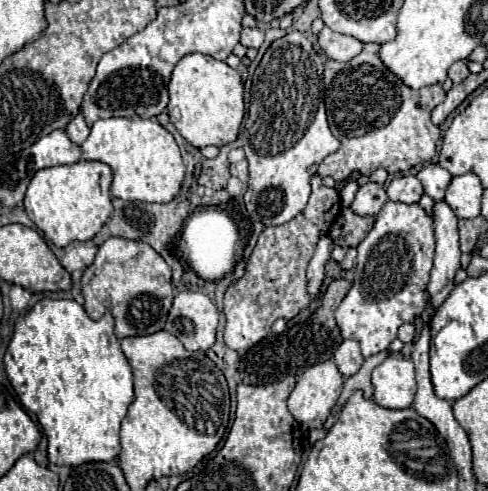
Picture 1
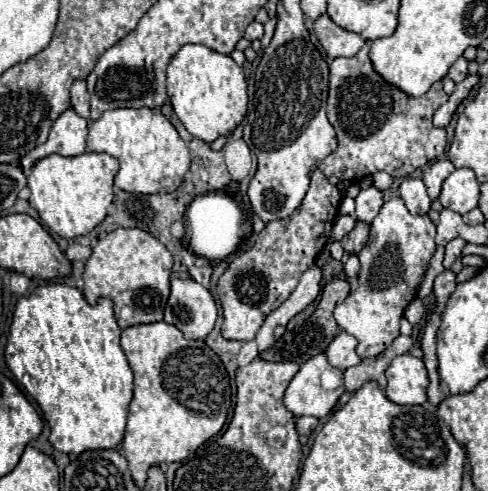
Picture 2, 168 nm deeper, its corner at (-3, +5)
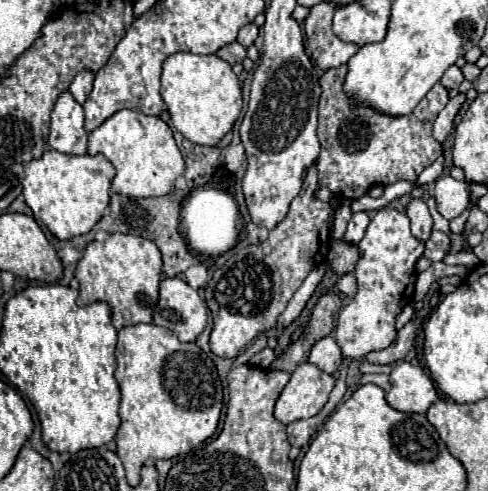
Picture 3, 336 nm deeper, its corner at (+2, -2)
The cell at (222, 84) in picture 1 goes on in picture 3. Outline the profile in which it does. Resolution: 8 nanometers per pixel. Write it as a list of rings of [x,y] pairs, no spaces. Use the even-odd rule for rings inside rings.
[[[191,52],[171,54],[163,62],[161,96],[171,114],[173,126],[193,144],[215,146],[235,124],[241,112],[241,88],[231,66],[215,54],[199,56]]]

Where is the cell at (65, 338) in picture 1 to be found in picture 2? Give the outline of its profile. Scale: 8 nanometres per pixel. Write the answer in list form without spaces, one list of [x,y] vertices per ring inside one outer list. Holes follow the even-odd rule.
[[[44,285],[44,287],[36,287],[36,291],[28,297],[20,297],[14,309],[14,317],[12,317],[12,325],[10,325],[10,337],[8,337],[8,345],[6,345],[6,365],[12,371],[14,379],[18,381],[18,385],[40,405],[44,419],[50,425],[50,443],[56,451],[62,453],[84,453],[88,449],[116,449],[122,439],[124,439],[124,429],[126,429],[126,415],[128,415],[128,405],[132,401],[132,389],[134,389],[134,375],[132,369],[128,365],[128,359],[120,347],[120,327],[116,323],[114,317],[114,303],[110,299],[100,299],[98,305],[88,305],[84,295],[76,289],[76,287],[68,287],[68,285]]]

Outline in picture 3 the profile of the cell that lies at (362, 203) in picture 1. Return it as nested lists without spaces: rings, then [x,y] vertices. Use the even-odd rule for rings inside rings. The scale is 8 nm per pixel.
[[[355,212],[351,222],[349,222],[349,226],[347,226],[347,232],[345,232],[343,240],[347,244],[357,244],[365,234],[367,224],[369,224],[369,214],[367,212]]]

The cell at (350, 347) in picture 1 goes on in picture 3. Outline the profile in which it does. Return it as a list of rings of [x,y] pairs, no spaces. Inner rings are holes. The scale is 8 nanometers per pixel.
[[[325,336],[323,340],[317,340],[311,348],[311,354],[307,358],[311,364],[321,368],[327,374],[335,374],[341,364],[341,348],[335,342],[333,336]]]

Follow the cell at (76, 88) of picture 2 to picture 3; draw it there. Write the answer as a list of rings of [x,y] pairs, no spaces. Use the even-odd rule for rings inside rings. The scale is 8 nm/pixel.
[[[83,70],[83,72],[79,72],[79,74],[75,76],[75,80],[71,82],[69,92],[75,96],[75,100],[77,100],[79,104],[83,104],[83,102],[87,100],[87,96],[89,96],[89,92],[91,92],[91,88],[93,88],[93,80],[95,80],[95,74],[93,74],[91,70]]]

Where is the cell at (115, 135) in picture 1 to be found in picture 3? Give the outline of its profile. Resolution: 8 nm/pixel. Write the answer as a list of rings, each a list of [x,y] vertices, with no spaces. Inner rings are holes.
[[[119,110],[89,134],[89,154],[103,154],[115,166],[113,192],[147,198],[165,196],[175,180],[185,172],[185,160],[173,140],[171,128],[157,116],[147,116],[137,110]]]

